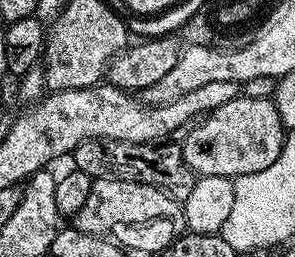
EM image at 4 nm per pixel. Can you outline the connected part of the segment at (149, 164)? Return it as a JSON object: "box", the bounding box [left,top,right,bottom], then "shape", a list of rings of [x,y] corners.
{"box":[73,138,193,200],"shape":[[[87,138],[73,152],[74,169],[85,172],[93,180],[129,180],[166,190],[172,198],[184,200],[190,194],[193,175],[183,162],[183,148],[178,141],[163,140],[158,144],[129,144],[108,138]]]}

